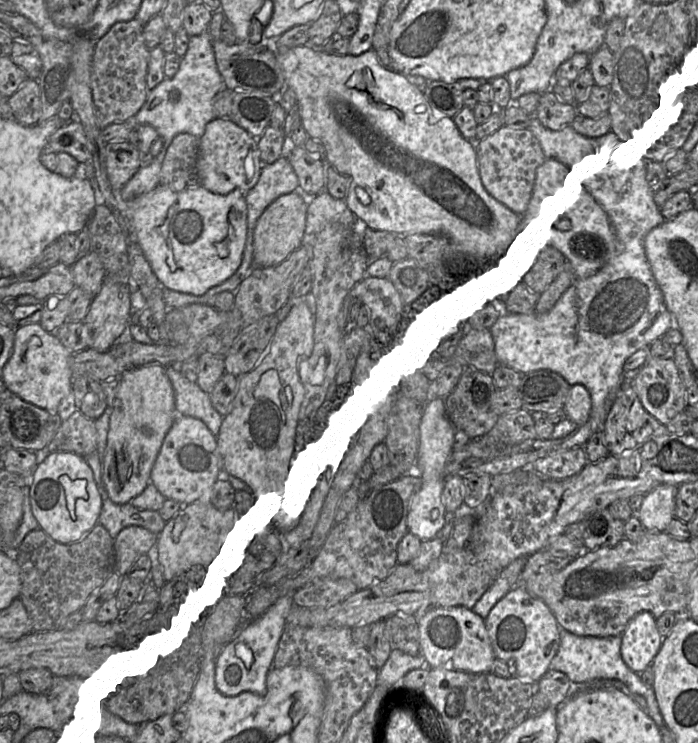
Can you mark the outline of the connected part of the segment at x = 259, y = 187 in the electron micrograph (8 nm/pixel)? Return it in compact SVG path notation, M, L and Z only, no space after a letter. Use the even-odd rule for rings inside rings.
M283 155L271 165L264 165L257 185L246 193L247 239L254 239L254 231L259 219L276 200L295 192L300 192L300 182L286 156Z

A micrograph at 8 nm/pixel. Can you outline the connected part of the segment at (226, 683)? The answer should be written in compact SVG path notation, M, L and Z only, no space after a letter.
M292 593L279 597L260 617L244 624L237 635L223 647L215 666L215 685L220 693L225 696L236 696L245 691L250 691L260 696L264 696L267 693L267 674L273 667L279 640L293 604Z

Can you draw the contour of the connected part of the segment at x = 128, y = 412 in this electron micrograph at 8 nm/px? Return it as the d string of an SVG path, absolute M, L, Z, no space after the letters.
M138 366L120 376L102 462L102 480L113 503L132 505L152 484L153 465L177 416L175 393L166 367Z

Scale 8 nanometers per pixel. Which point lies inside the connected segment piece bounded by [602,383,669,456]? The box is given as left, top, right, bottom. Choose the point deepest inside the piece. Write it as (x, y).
(628, 426)

